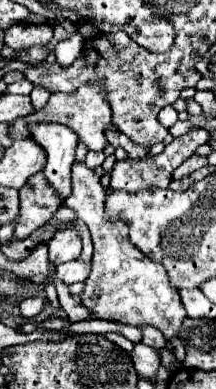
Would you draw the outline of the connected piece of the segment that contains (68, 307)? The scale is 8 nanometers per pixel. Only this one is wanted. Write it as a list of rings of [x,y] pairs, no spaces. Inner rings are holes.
[[[53,277],[53,283],[57,287],[57,293],[59,293],[59,303],[61,307],[67,311],[67,317],[69,321],[85,321],[85,319],[93,319],[93,313],[87,309],[87,307],[81,307],[69,293],[67,285],[61,283],[57,277]]]

